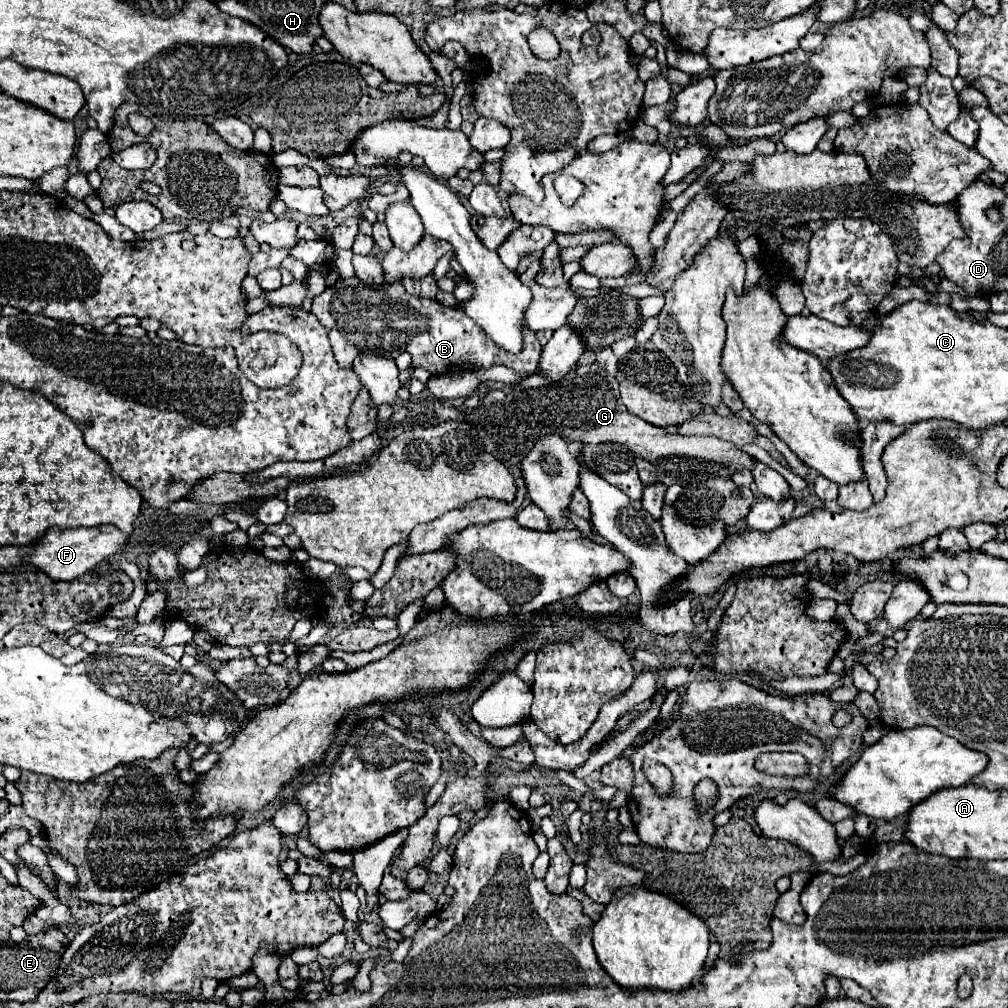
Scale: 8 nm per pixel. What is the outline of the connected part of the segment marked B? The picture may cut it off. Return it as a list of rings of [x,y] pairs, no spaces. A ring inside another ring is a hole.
[[[356,276],[346,278],[346,280],[338,280],[332,288],[326,288],[320,296],[316,296],[312,300],[312,314],[328,330],[334,358],[340,364],[340,368],[344,368],[344,370],[352,370],[352,362],[360,354],[398,358],[402,352],[410,352],[412,366],[428,370],[430,378],[440,376],[440,374],[448,374],[448,372],[488,370],[496,364],[506,366],[506,368],[514,370],[516,374],[532,374],[532,372],[536,372],[536,364],[538,364],[540,350],[542,350],[542,346],[536,340],[536,334],[532,330],[524,328],[524,348],[522,348],[522,352],[512,356],[510,352],[496,348],[496,344],[492,344],[492,340],[488,340],[488,336],[484,336],[484,330],[466,312],[460,312],[458,304],[456,306],[442,306],[438,300],[412,296],[412,294],[404,292],[402,284],[368,286],[362,280],[358,280]]]

